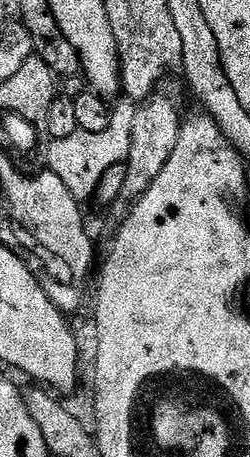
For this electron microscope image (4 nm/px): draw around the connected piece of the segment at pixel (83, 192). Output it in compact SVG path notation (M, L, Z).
M126 98L118 99L116 104L109 117L107 130L101 130L99 134L72 130L73 132L67 133L66 136L59 137L45 156L46 162L49 163L46 164L48 171L54 172L61 179L63 186L71 190L71 194L78 202L85 202L88 196L90 199L96 193L100 180L111 166L124 164L129 159L131 126L138 107L132 100Z

